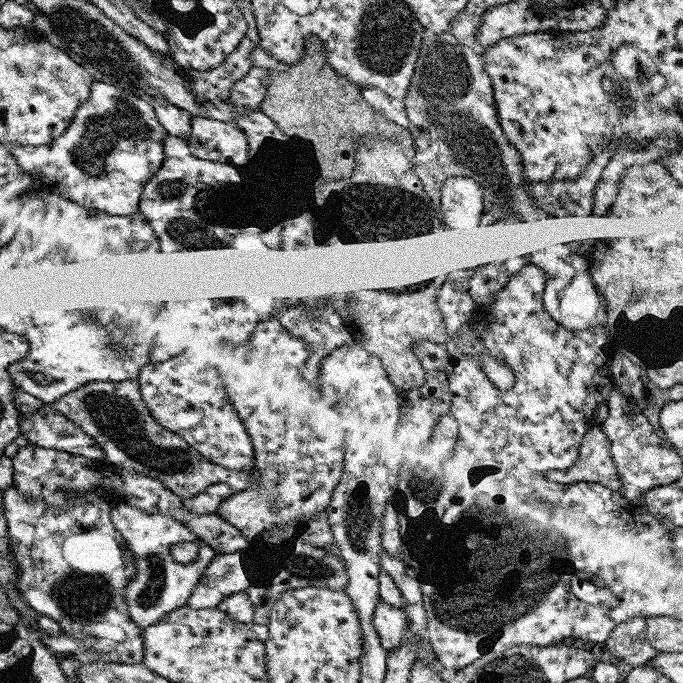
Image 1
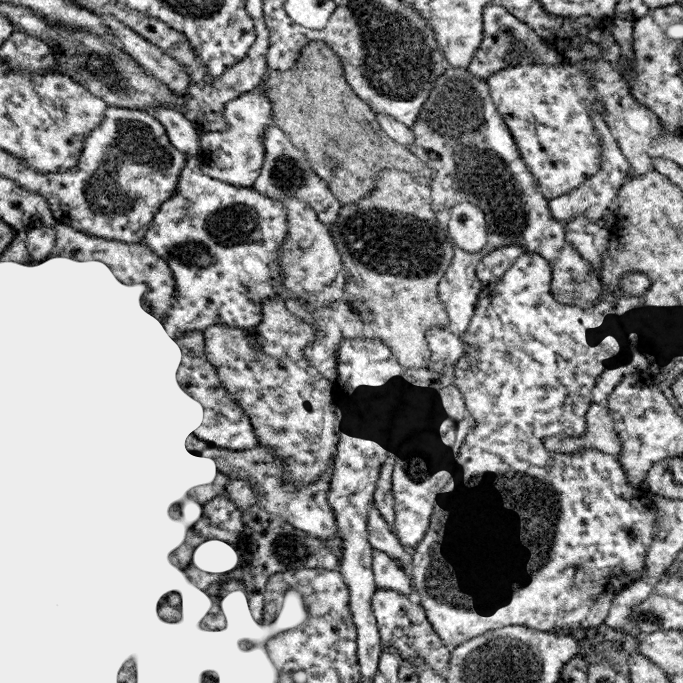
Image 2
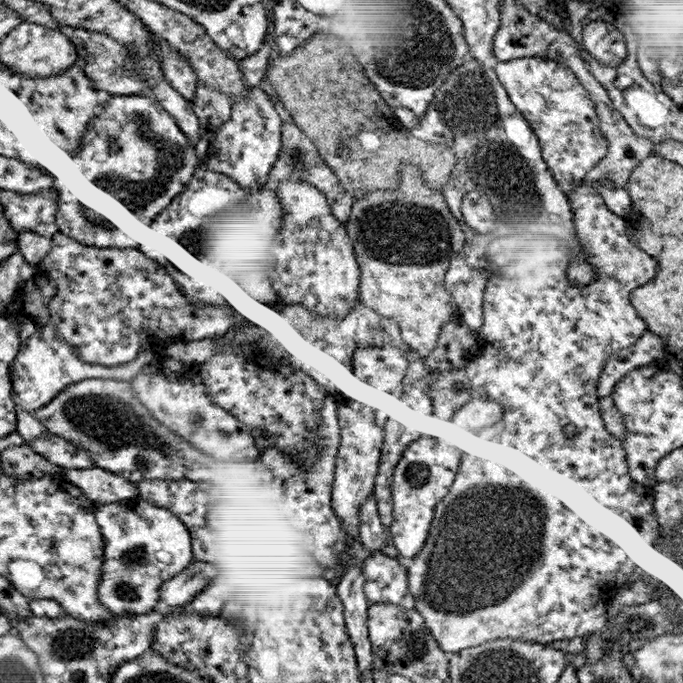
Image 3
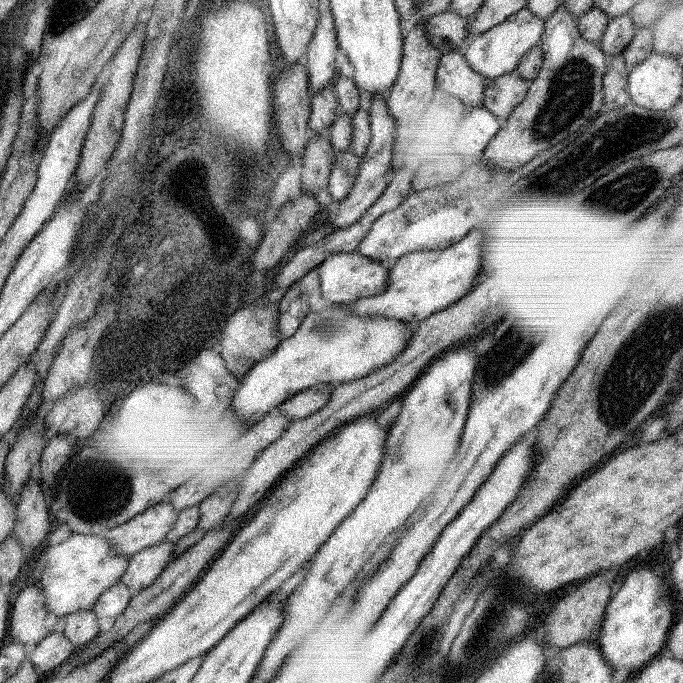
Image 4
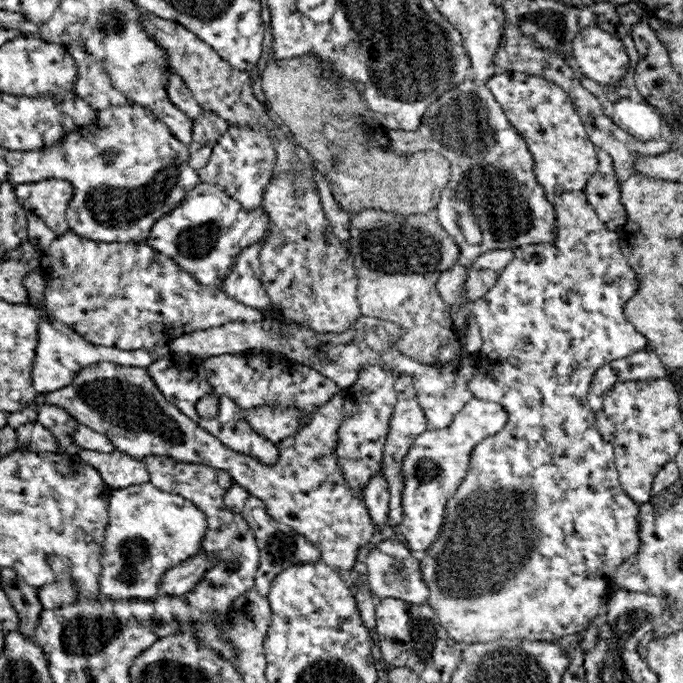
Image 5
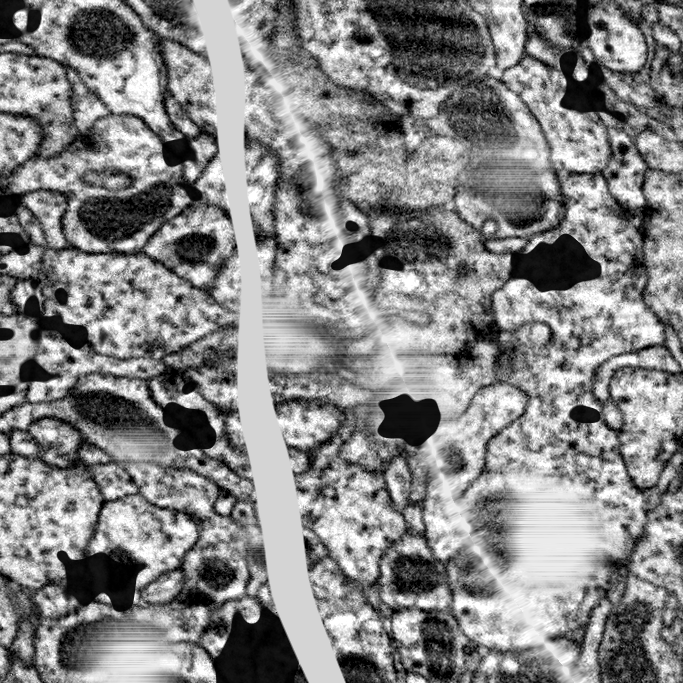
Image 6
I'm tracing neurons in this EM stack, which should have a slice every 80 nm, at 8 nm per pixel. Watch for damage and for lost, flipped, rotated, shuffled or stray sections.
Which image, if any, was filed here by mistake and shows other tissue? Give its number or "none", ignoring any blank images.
4

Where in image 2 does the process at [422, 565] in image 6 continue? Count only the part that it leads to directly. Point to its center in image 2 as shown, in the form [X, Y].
[389, 574]

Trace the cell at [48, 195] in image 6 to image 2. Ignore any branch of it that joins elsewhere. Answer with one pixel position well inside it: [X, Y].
[23, 210]

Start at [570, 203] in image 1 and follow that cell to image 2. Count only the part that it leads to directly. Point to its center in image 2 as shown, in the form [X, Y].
[593, 200]

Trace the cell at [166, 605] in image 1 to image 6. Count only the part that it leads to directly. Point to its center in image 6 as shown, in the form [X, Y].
[135, 542]

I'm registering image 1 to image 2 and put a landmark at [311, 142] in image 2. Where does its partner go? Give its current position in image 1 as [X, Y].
[304, 127]

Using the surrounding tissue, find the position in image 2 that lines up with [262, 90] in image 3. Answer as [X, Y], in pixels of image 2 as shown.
[255, 100]

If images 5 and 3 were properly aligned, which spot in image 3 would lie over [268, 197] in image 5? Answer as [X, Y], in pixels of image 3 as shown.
[274, 189]

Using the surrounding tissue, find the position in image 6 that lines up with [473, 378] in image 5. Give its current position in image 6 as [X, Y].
[485, 367]

